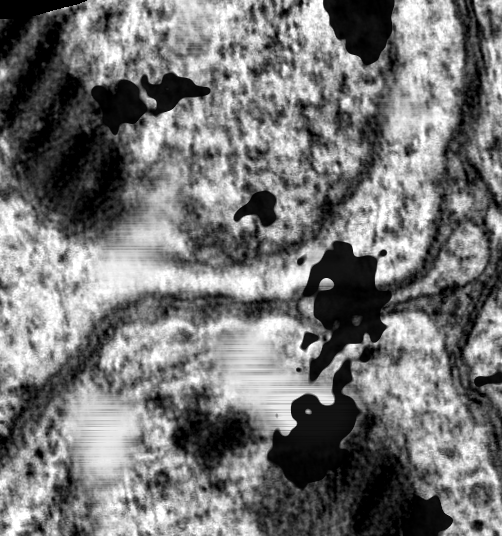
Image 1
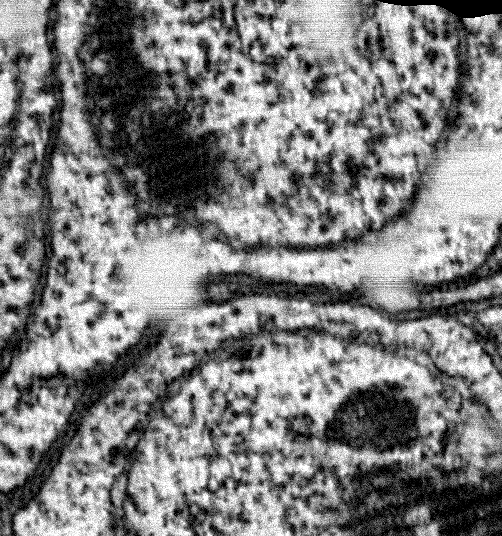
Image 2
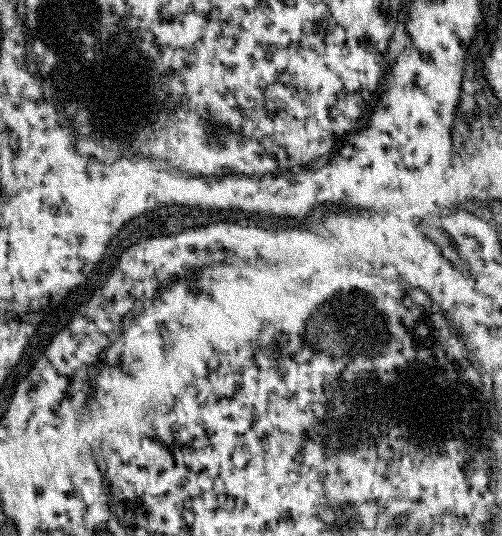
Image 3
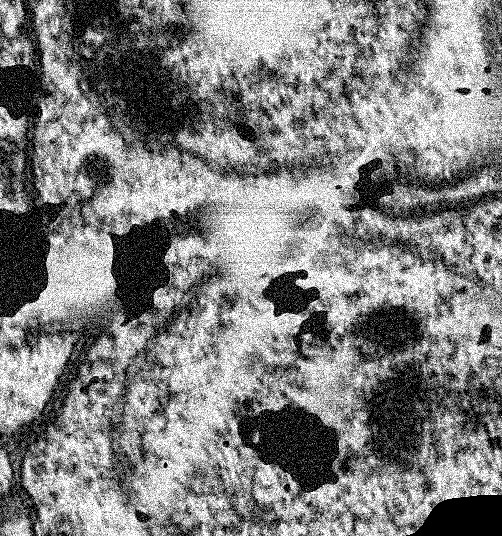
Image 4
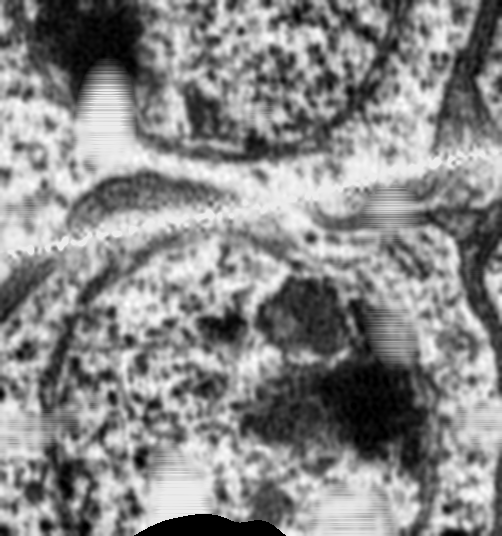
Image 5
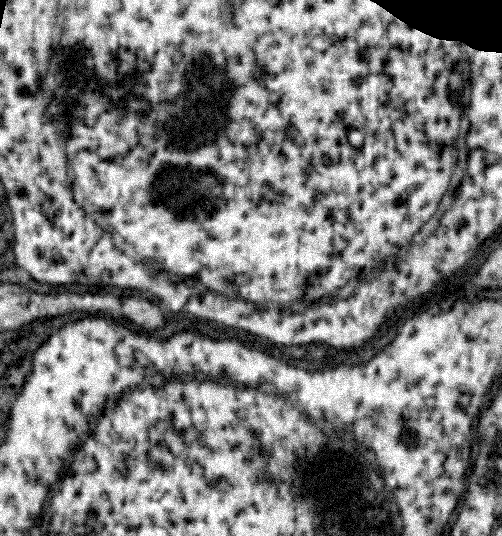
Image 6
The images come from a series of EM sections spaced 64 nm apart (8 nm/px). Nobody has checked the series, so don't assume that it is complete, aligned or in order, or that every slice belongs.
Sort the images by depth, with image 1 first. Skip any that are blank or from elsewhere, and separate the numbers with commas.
1, 5, 3, 2, 6, 4

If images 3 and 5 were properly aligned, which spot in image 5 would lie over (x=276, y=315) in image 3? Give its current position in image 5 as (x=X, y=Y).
(x=234, y=298)

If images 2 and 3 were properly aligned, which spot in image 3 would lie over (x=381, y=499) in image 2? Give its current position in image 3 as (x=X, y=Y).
(x=355, y=408)

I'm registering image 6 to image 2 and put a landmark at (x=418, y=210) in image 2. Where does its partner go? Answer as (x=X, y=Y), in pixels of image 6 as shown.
(x=104, y=390)

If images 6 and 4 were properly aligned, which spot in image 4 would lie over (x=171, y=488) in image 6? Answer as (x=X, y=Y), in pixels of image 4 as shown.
(x=312, y=56)

